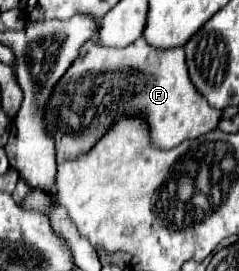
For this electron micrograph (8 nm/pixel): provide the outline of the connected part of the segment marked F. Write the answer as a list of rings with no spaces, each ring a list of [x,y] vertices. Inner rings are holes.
[[[143,37],[123,49],[101,47],[87,41],[79,57],[71,63],[71,69],[67,69],[59,85],[55,85],[43,115],[47,135],[51,135],[57,145],[57,163],[77,159],[91,151],[99,137],[123,117],[143,119],[149,127],[151,145],[157,149],[171,149],[185,139],[195,139],[213,131],[221,119],[221,111],[211,109],[191,85],[183,47],[153,49]],[[123,67],[133,67],[129,81],[123,75],[117,77],[117,71],[123,71]]]

